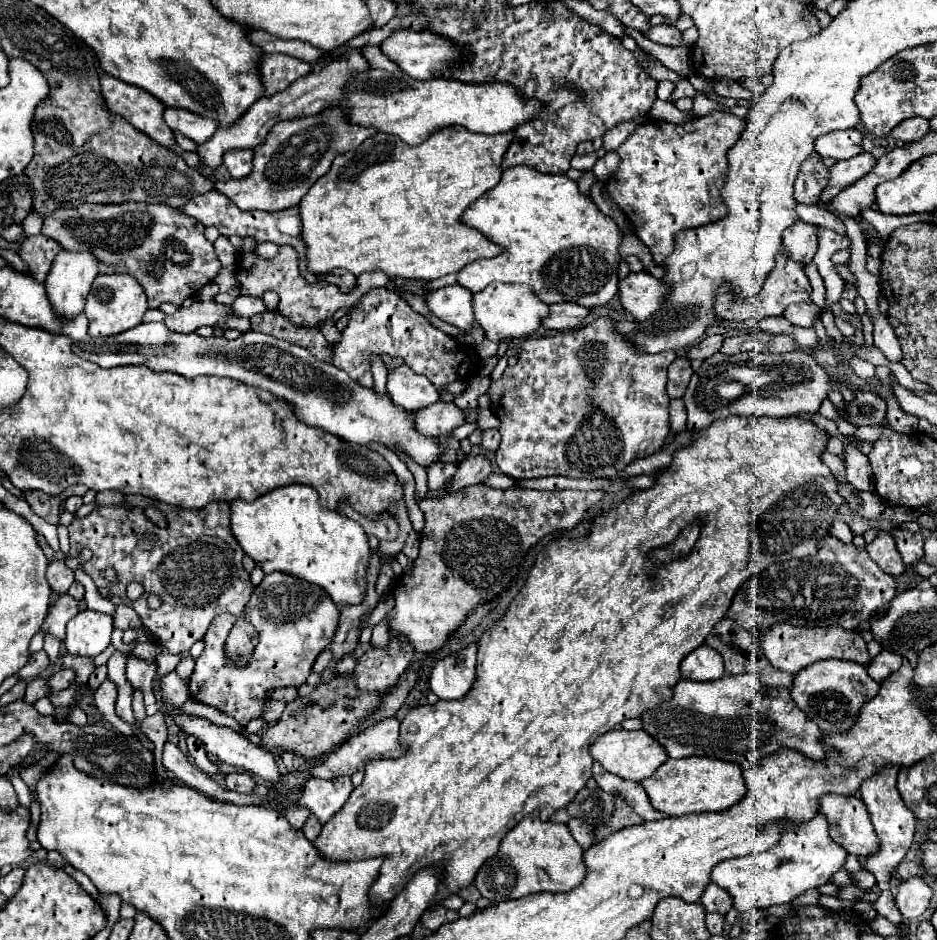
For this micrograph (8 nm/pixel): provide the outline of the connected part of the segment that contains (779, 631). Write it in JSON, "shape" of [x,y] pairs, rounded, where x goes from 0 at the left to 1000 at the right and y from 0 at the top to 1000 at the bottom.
{"shape":[[[826,664],[820,674],[811,677],[811,689],[815,691],[818,700],[822,706],[830,713],[852,717],[860,709],[873,704],[873,702],[884,702],[884,700],[894,700],[894,702],[907,702],[916,704],[920,709],[928,706],[928,696],[924,689],[924,683],[920,677],[911,670],[903,670],[899,666],[884,666],[884,668],[852,668],[843,664]]]}

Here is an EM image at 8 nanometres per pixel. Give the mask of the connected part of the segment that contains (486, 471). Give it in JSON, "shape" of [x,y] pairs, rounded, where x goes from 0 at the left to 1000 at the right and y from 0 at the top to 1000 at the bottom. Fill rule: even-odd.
{"shape":[[[499,485],[497,489],[493,489],[489,494],[489,502],[482,509],[480,521],[493,521],[497,517],[517,513],[521,506],[525,504],[525,496],[523,496],[523,487],[521,485]]]}

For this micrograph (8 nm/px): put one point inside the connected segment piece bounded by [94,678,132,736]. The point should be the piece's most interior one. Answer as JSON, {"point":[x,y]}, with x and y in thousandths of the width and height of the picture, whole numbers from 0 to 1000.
{"point":[112,739]}

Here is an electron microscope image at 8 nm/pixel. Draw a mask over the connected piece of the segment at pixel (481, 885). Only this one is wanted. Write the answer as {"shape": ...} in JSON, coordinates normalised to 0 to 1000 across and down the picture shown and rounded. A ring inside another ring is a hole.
{"shape":[[[570,864],[553,874],[553,879],[549,879],[549,883],[536,891],[531,909],[514,919],[506,940],[512,951],[525,960],[551,957],[568,949],[606,949],[615,945],[625,932],[621,909],[621,900],[613,896],[604,877],[578,874],[574,864]]]}

